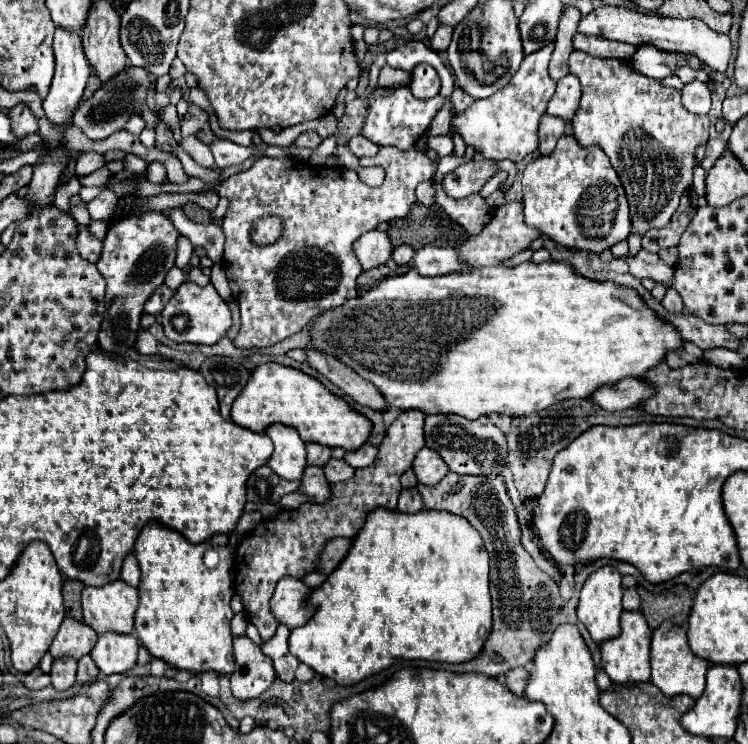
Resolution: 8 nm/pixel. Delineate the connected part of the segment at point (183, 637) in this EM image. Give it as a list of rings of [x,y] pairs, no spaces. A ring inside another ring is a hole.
[[[147,524],[135,544],[135,556],[141,568],[139,608],[135,612],[135,632],[141,644],[155,658],[167,660],[173,668],[193,674],[213,670],[231,674],[235,670],[231,628],[233,610],[229,606],[235,590],[231,578],[231,546],[217,546],[219,564],[207,568],[203,554],[213,548],[211,542],[191,544],[179,532],[163,524]]]

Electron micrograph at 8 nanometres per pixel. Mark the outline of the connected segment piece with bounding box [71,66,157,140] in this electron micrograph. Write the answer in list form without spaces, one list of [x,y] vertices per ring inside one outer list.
[[[133,66],[125,68],[123,72],[113,76],[113,80],[107,80],[105,84],[101,84],[89,100],[81,100],[81,104],[71,116],[71,126],[77,126],[91,140],[103,140],[113,132],[125,130],[129,116],[141,114],[141,106],[143,102],[147,102],[149,88],[155,82],[157,78],[151,72],[145,72],[145,68],[133,68]]]

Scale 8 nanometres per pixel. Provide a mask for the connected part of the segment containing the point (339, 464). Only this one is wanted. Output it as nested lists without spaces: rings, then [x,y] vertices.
[[[331,458],[329,464],[323,466],[323,472],[325,472],[325,478],[327,478],[329,482],[343,482],[343,480],[349,480],[355,470],[353,470],[349,464],[347,464],[347,468],[345,468],[345,460],[335,460],[335,458]]]

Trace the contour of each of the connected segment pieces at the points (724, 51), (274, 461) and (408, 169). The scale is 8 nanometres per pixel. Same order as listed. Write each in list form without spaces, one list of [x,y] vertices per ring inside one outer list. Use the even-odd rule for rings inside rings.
[[[599,6],[591,10],[587,16],[581,18],[579,28],[581,34],[587,36],[603,36],[609,40],[629,42],[633,46],[651,44],[663,50],[677,50],[677,52],[691,52],[701,62],[711,66],[713,70],[723,72],[727,68],[727,60],[731,56],[731,40],[725,34],[713,32],[703,20],[673,20],[673,18],[657,18],[653,14],[643,14],[629,8],[619,6]]]
[[[271,424],[265,434],[271,438],[275,450],[267,462],[277,476],[285,480],[301,480],[303,468],[307,466],[305,460],[305,442],[299,438],[297,430],[285,424]]]
[[[381,148],[373,158],[361,158],[361,166],[381,166],[385,170],[385,180],[381,186],[367,186],[361,182],[355,170],[347,168],[323,168],[307,166],[299,160],[275,160],[261,158],[249,170],[229,176],[219,186],[219,196],[229,198],[231,206],[223,216],[225,232],[225,270],[229,278],[231,292],[241,308],[241,328],[233,344],[237,348],[265,348],[273,346],[309,326],[321,314],[339,308],[351,298],[357,298],[357,276],[361,266],[353,254],[353,242],[369,230],[375,230],[379,222],[407,216],[415,198],[415,188],[419,182],[431,180],[437,172],[437,162],[427,154],[411,148],[401,152],[397,148]],[[265,216],[275,216],[283,222],[283,234],[273,244],[255,244],[249,236],[253,224]]]

